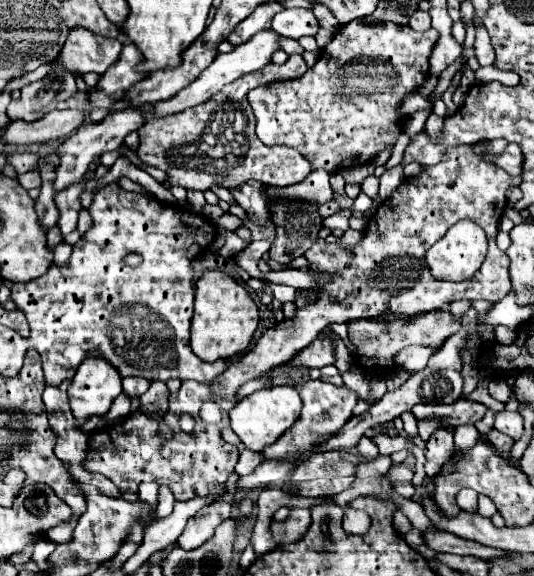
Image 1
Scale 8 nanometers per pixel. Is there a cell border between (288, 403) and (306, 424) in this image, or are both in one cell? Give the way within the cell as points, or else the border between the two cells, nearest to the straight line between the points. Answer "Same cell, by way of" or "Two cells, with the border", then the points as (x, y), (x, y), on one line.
Two cells, with the border (262, 452), (266, 446), (278, 440), (299, 418), (303, 402), (300, 398), (298, 384)

